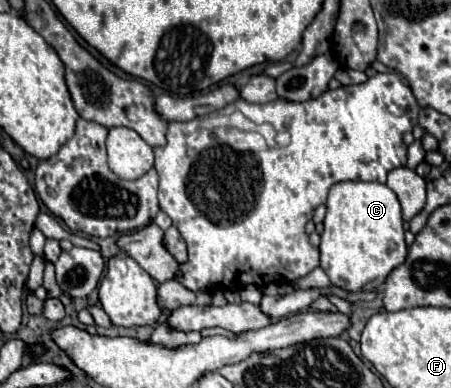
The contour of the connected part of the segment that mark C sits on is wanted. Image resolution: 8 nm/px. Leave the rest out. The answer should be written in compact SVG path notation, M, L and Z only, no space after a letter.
M345 181L329 191L325 231L321 235L321 267L331 283L349 293L377 291L389 273L405 263L407 245L397 195L383 183Z

